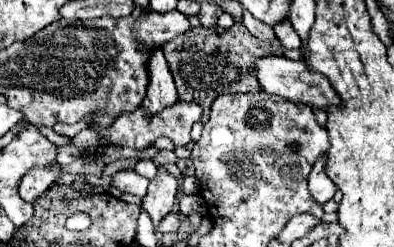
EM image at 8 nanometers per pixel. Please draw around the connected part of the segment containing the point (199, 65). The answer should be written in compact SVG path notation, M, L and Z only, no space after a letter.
M234 23L230 29L220 25L212 27L192 27L188 33L174 37L162 47L168 67L174 75L178 101L194 101L202 107L202 123L208 119L212 101L222 93L258 93L262 91L254 67L258 59L270 55L284 55L284 47L278 39L258 41L242 23Z

